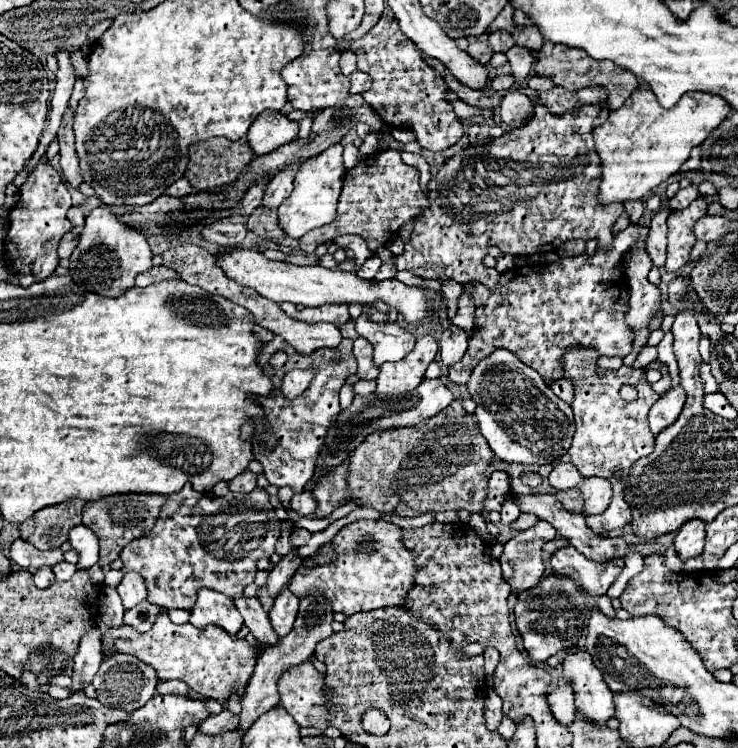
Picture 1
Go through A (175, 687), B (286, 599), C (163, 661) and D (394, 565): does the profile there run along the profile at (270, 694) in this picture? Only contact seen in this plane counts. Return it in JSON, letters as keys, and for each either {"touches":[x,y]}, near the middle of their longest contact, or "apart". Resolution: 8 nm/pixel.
{"A":"apart","B":{"touches":[294,620]},"C":{"touches":[252,672]},"D":{"touches":[324,593]}}

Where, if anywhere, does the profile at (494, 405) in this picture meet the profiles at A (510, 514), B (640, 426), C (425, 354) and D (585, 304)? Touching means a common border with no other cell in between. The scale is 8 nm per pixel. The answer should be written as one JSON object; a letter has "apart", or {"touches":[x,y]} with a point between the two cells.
{"A":"apart","B":{"touches":[572,439]},"C":"apart","D":{"touches":[517,358]}}

